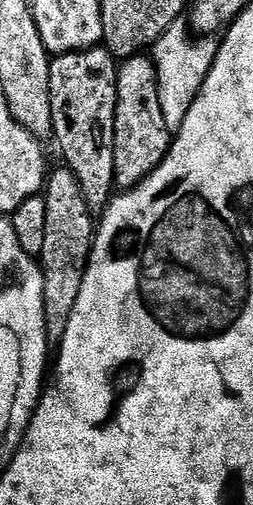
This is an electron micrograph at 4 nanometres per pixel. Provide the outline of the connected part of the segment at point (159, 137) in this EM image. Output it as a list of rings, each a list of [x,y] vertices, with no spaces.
[[[147,53],[125,58],[116,72],[116,115],[114,116],[114,176],[121,191],[132,190],[162,164],[172,146],[173,131],[168,130],[159,104],[156,65]]]

